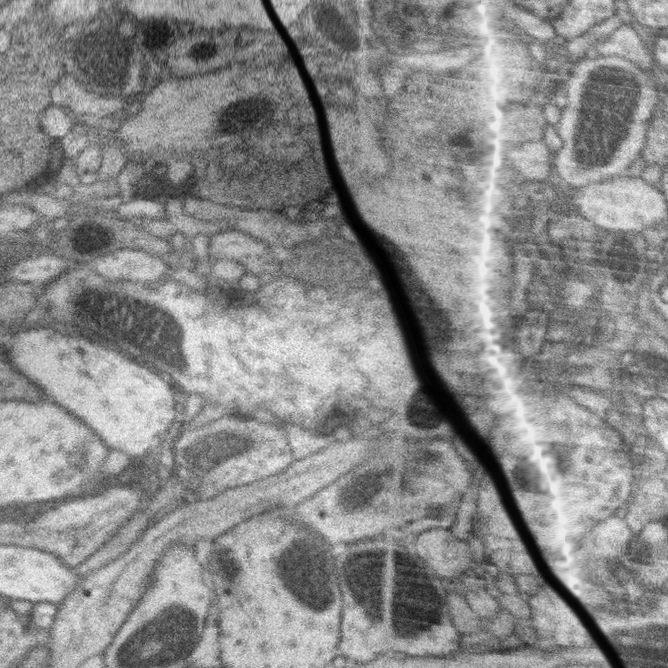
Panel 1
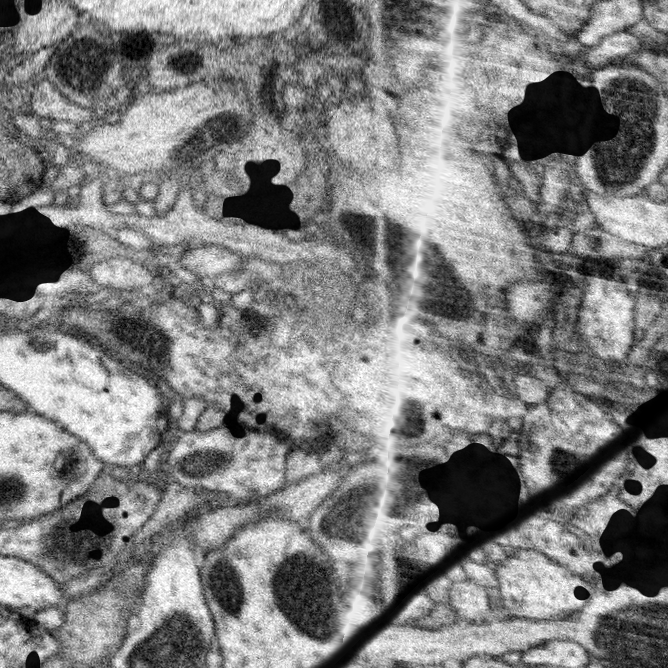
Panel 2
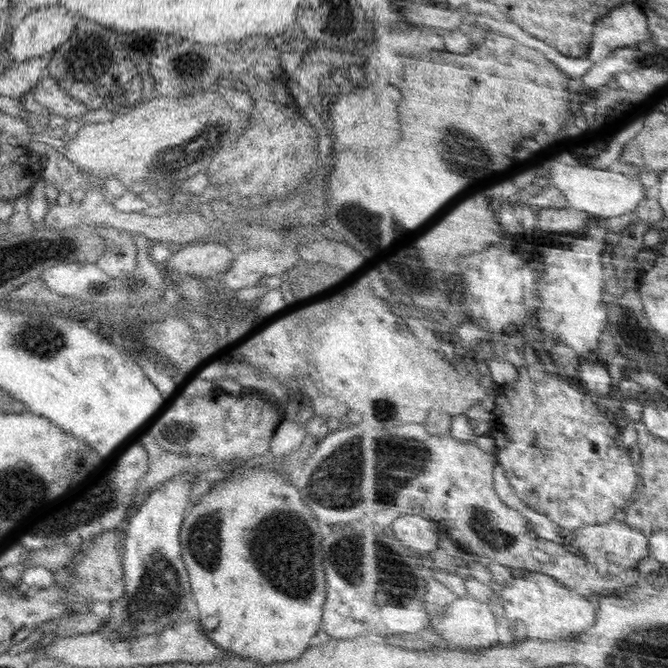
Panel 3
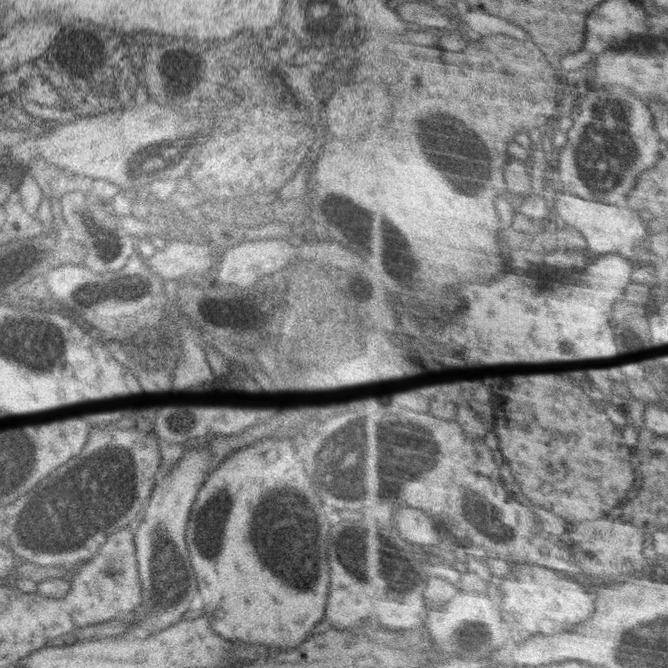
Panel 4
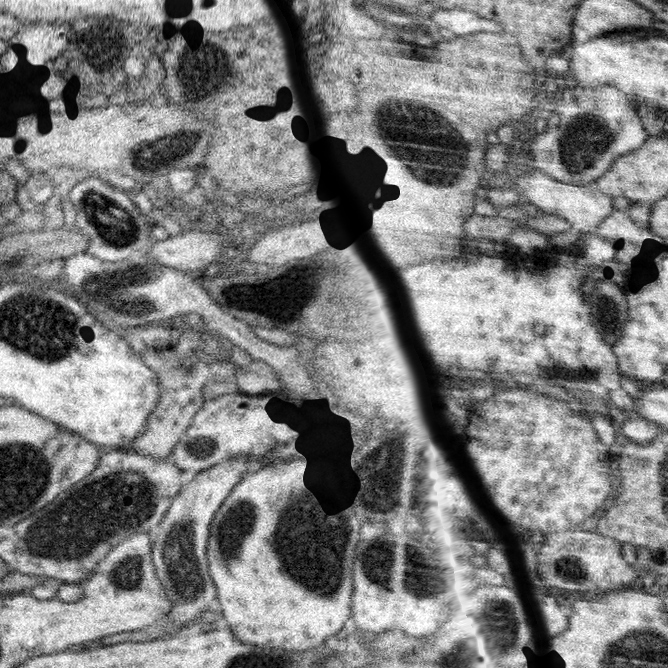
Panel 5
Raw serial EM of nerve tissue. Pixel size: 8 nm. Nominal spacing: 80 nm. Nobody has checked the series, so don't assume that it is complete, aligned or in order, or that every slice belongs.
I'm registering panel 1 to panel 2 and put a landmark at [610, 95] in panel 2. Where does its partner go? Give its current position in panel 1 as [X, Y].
[589, 87]

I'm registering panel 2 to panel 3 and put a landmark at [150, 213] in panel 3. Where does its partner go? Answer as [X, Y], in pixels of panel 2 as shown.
[144, 216]

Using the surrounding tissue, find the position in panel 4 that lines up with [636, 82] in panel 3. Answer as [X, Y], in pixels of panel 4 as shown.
[624, 71]

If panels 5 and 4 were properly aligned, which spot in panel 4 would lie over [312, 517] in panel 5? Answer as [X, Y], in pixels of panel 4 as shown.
[286, 499]

